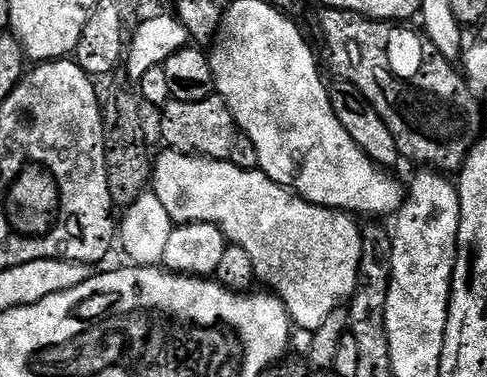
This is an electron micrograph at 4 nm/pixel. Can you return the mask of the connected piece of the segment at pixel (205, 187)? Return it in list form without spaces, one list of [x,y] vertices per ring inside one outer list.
[[[164,149],[164,154],[159,159],[155,158],[150,181],[153,183],[153,193],[157,200],[165,206],[172,221],[175,224],[186,224],[188,222],[208,222],[216,226],[232,246],[245,248],[249,256],[253,259],[256,279],[260,283],[264,282],[266,289],[275,297],[283,301],[287,308],[287,314],[296,327],[299,326],[306,332],[313,332],[321,328],[321,324],[334,310],[340,309],[355,294],[359,286],[359,265],[361,264],[361,252],[363,251],[363,238],[361,235],[360,223],[355,223],[356,219],[350,213],[342,210],[332,210],[326,206],[315,206],[311,202],[306,202],[304,198],[298,197],[294,190],[288,190],[286,186],[277,184],[262,170],[242,170],[234,166],[230,160],[220,160],[218,158],[205,158],[198,154],[184,154],[181,150]]]

